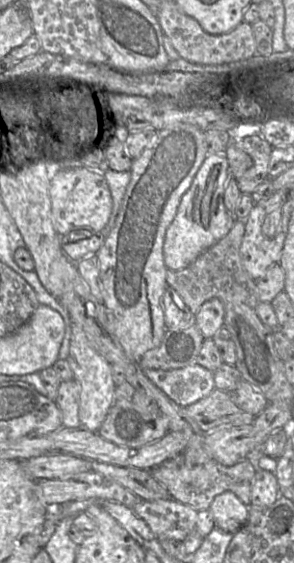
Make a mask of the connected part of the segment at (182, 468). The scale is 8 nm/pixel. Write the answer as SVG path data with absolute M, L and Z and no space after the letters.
M193 434L187 447L178 455L150 470L152 477L163 485L171 498L196 511L207 510L214 498L231 491L246 505L250 504L251 484L256 474L253 461L245 459L233 466L220 465L209 458L202 446L204 434Z

